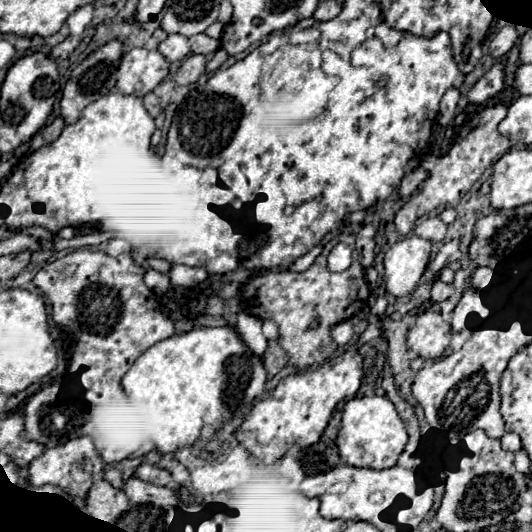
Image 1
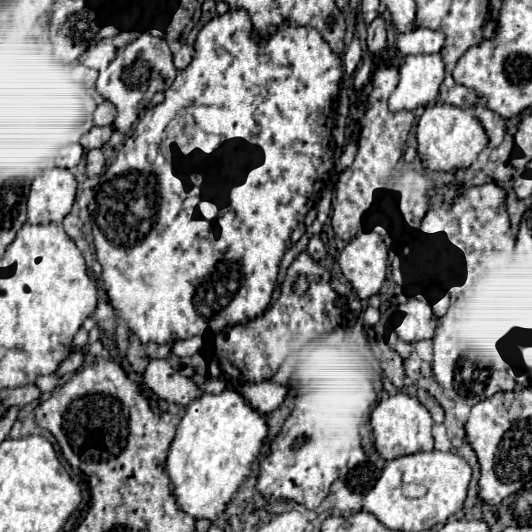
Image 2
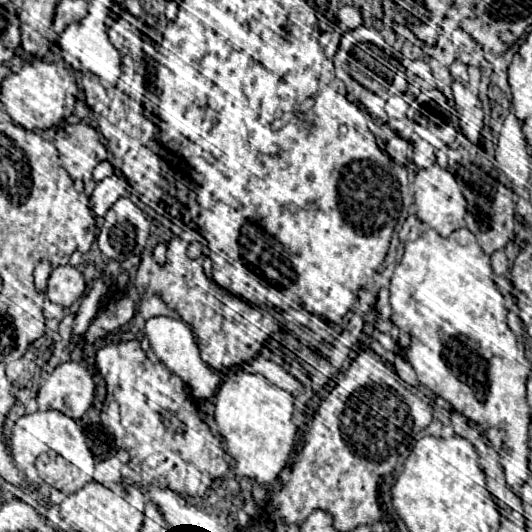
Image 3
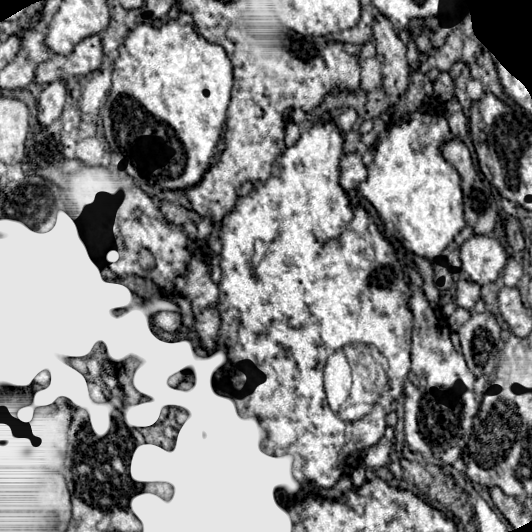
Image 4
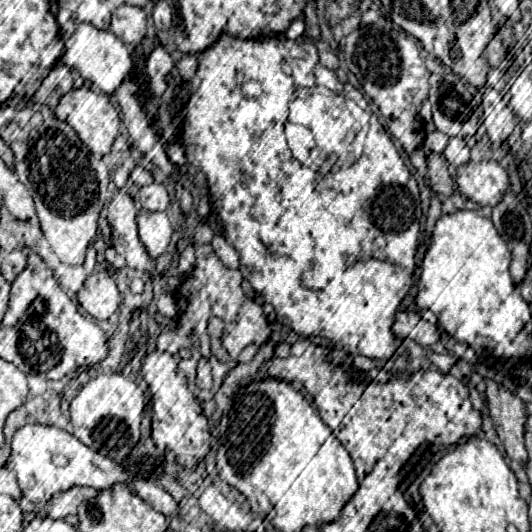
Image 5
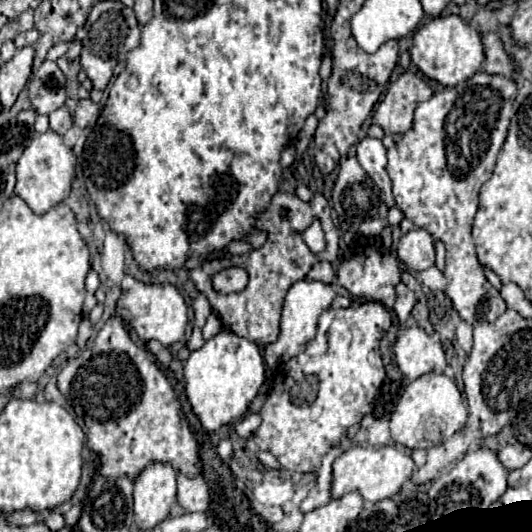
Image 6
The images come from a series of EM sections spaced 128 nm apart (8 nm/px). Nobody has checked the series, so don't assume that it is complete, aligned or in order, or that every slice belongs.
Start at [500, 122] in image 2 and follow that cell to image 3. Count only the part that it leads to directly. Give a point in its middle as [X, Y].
[0, 72]

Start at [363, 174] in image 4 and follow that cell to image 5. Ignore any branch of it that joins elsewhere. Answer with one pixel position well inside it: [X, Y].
[409, 325]

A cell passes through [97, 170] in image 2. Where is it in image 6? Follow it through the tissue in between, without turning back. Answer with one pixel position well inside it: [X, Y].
[88, 111]

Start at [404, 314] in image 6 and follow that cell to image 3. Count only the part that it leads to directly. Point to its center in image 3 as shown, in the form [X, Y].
[92, 302]

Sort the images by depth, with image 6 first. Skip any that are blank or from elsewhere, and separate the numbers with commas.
6, 3, 2, 1, 5, 4

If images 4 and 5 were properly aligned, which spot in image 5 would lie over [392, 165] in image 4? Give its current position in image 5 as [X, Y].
[455, 303]

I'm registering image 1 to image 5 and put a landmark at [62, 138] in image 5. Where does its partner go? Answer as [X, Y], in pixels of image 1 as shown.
[530, 207]

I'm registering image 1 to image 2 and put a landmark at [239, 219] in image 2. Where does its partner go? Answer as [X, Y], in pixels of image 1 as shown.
[311, 176]

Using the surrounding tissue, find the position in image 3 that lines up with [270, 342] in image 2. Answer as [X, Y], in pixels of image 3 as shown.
[211, 319]

